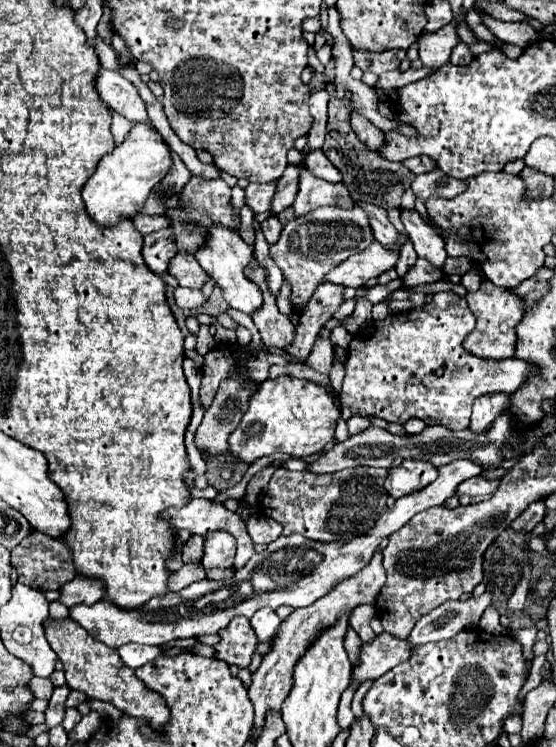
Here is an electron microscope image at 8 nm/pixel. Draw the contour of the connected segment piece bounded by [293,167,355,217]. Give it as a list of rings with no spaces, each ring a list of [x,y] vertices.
[[[305,167],[299,171],[299,193],[295,197],[293,209],[301,217],[317,207],[353,207],[355,203],[349,197],[349,191],[343,183],[329,183],[311,175]]]

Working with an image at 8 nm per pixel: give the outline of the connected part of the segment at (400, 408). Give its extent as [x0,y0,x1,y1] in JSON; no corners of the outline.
[339,293,535,431]

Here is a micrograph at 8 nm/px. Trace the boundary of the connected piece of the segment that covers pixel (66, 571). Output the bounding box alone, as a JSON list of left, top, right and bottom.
[11,531,75,591]

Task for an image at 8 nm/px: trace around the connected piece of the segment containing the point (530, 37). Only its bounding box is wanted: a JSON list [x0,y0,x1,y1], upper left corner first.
[476,9,538,49]

